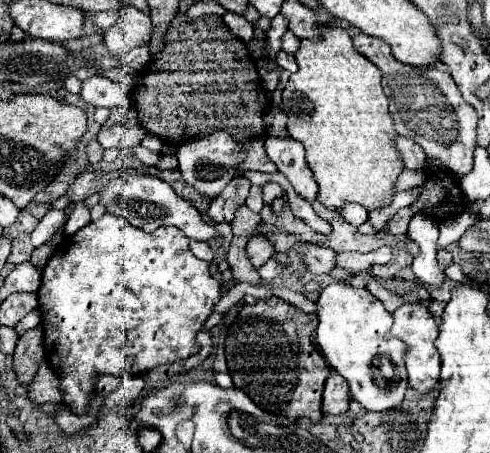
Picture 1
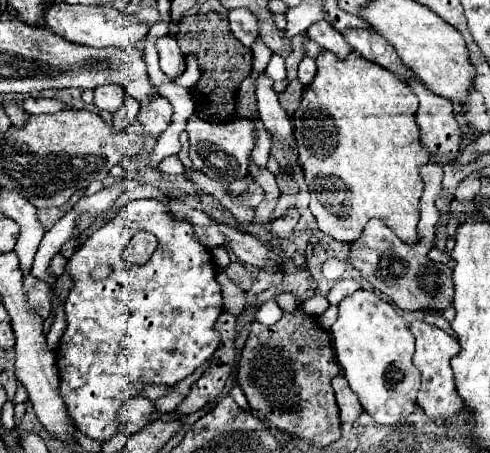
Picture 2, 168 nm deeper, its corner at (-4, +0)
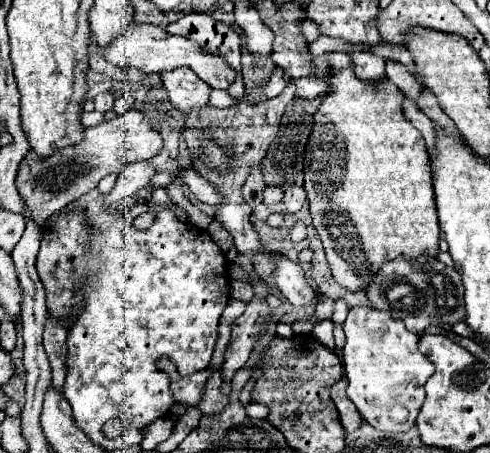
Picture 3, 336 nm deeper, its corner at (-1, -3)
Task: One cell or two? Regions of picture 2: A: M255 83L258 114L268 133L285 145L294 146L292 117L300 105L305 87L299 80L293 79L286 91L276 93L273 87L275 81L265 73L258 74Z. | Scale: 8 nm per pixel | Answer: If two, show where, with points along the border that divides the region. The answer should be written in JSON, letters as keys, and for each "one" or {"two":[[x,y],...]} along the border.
{"A":{"two":[[277,93],[279,105],[291,118]]}}

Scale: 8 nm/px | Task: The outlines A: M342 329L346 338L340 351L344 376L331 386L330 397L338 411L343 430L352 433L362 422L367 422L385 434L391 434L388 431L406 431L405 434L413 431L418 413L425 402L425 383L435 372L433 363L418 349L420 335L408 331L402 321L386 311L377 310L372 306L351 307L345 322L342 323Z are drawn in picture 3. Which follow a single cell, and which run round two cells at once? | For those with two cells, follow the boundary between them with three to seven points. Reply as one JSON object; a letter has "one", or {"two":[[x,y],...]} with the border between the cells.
{"A":{"two":[[345,375],[347,380],[346,395],[364,421]]}}

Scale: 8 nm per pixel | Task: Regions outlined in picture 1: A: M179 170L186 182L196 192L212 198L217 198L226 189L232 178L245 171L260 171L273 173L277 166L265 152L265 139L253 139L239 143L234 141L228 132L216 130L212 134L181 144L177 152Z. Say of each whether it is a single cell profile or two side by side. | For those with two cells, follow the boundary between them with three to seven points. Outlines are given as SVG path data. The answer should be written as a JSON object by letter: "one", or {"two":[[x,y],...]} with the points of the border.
{"A":"one"}

